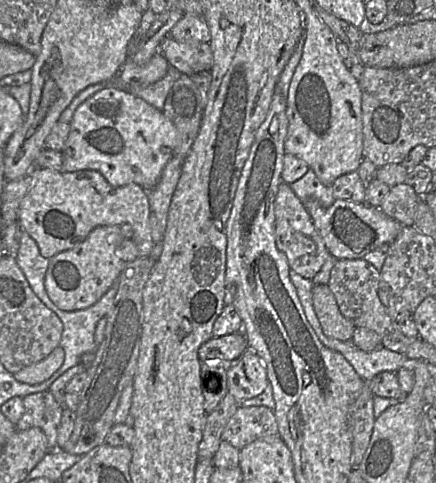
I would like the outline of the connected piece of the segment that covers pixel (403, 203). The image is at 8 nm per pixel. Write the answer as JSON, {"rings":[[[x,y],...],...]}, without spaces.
{"rings":[[[406,183],[391,187],[379,208],[402,226],[412,226],[420,196]]]}

